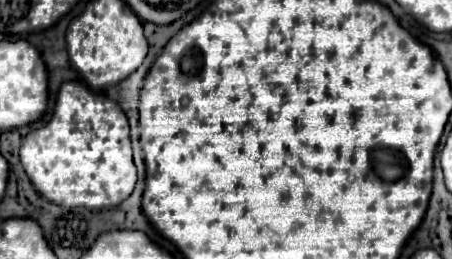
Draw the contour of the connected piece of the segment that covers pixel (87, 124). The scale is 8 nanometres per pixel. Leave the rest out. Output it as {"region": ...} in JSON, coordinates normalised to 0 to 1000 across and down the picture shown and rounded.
{"region":[[[175,313],[135,328],[113,467],[51,529],[46,637],[73,722],[135,799],[232,807],[268,792],[303,707],[285,475],[268,413]]]}

